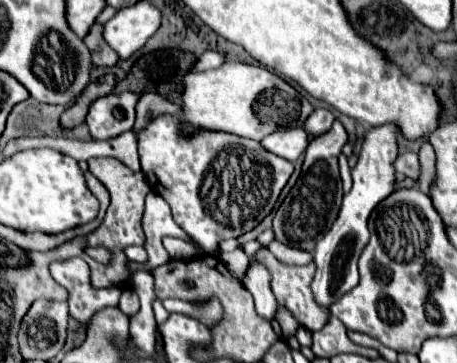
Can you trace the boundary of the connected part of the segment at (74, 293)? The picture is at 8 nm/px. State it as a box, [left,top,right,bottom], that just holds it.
[51,257,119,323]

